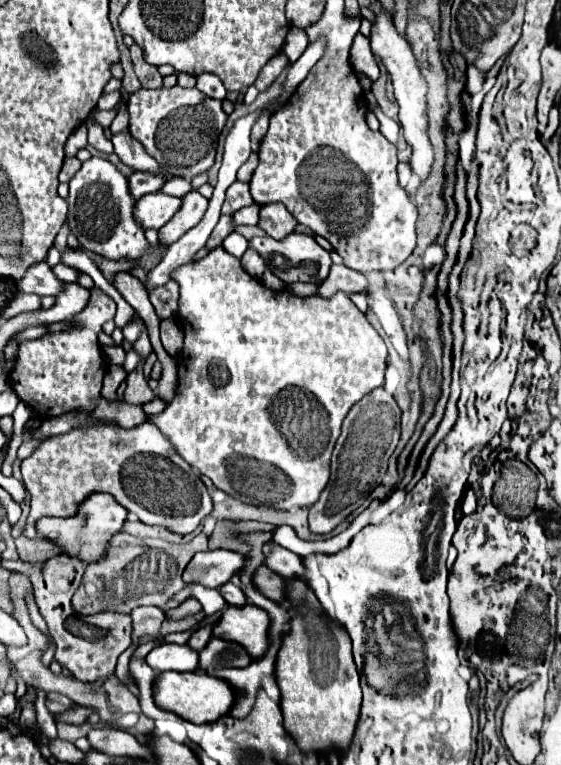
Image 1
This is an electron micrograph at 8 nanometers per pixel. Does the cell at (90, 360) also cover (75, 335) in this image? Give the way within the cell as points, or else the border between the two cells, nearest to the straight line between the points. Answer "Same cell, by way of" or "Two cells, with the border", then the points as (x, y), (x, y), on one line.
Same cell, by way of (74, 352)

